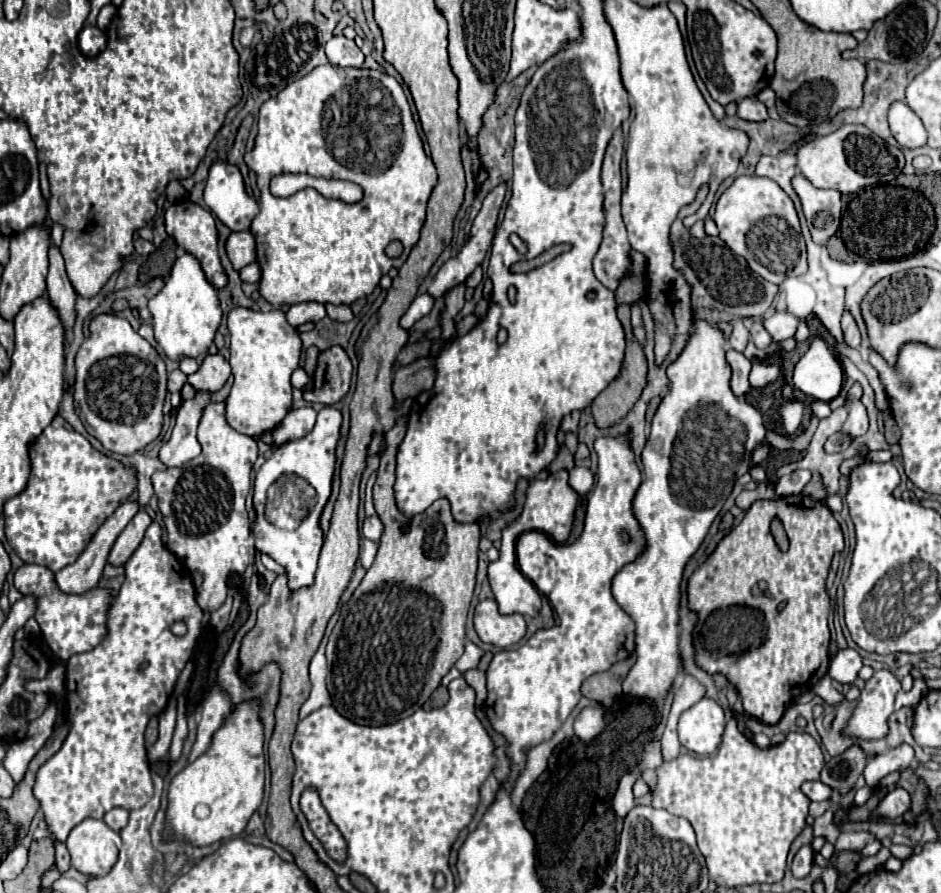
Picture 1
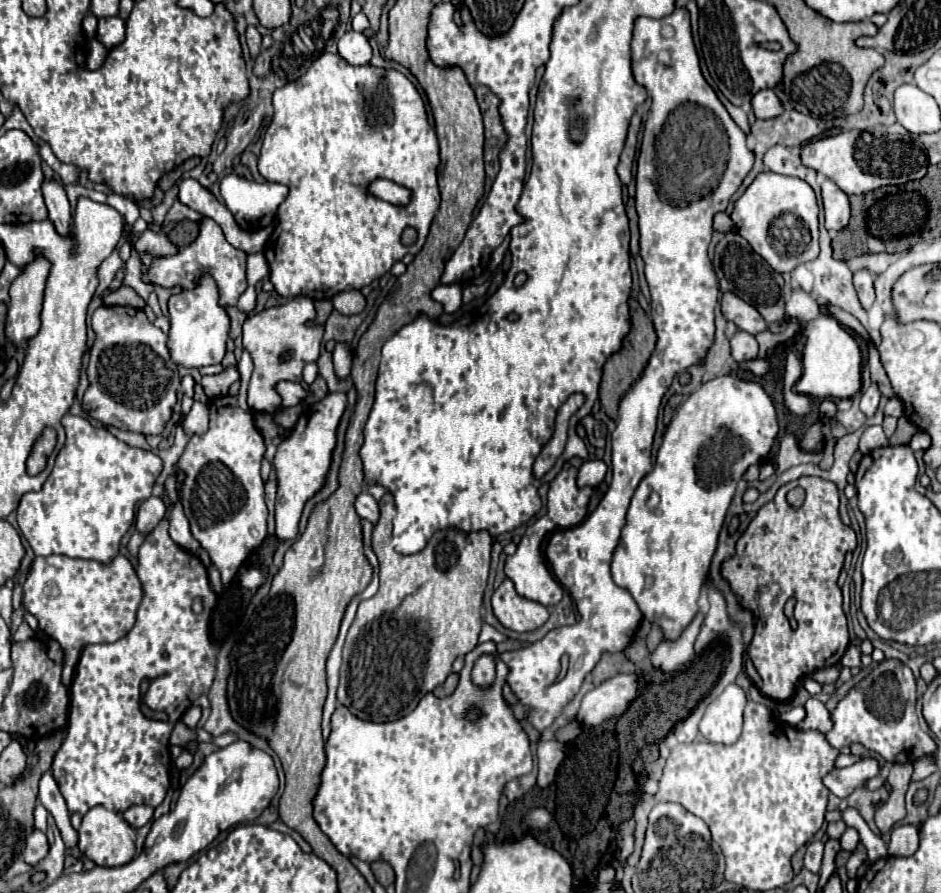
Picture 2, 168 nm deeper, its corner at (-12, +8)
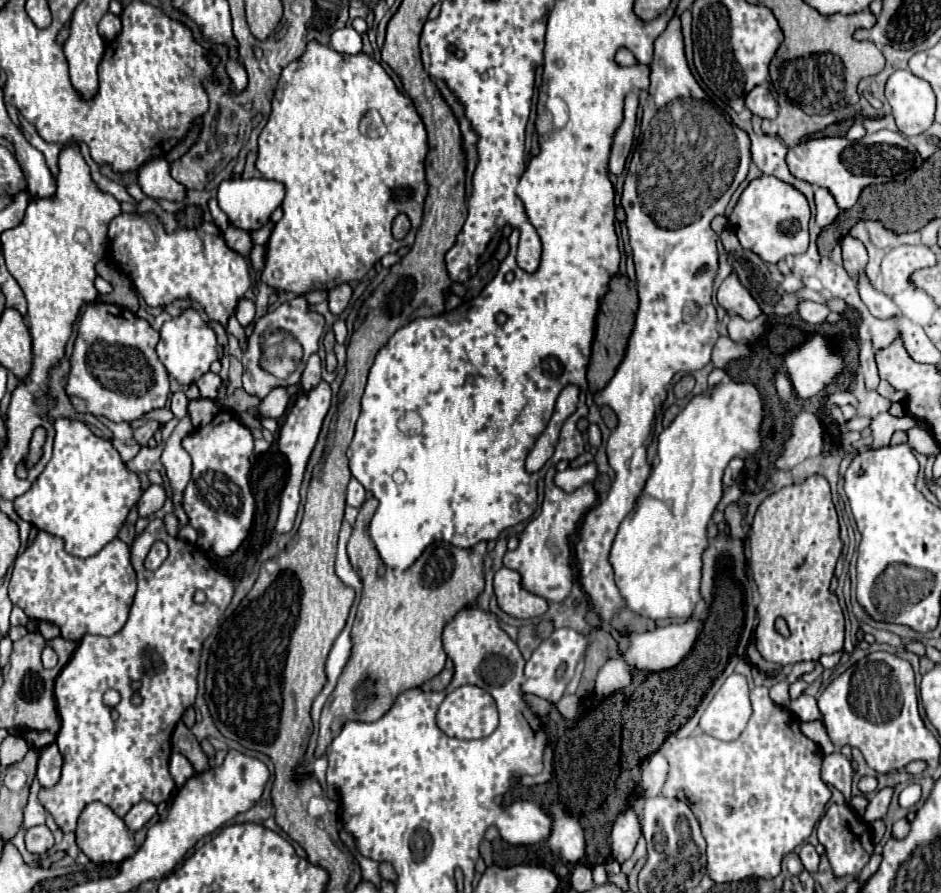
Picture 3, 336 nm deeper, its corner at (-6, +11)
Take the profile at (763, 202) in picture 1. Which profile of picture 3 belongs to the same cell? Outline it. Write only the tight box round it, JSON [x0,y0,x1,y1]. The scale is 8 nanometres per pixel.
[729,175,811,263]

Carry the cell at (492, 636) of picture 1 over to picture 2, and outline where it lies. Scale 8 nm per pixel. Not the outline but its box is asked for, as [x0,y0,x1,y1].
[491,578,549,632]

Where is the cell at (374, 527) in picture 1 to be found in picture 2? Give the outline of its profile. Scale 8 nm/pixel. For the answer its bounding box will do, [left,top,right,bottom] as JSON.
[355,492,379,524]

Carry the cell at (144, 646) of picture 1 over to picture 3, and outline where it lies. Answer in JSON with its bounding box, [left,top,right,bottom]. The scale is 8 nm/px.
[39,519,237,833]

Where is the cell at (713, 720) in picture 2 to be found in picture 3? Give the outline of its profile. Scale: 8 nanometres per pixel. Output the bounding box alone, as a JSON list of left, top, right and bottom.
[699,673,751,741]

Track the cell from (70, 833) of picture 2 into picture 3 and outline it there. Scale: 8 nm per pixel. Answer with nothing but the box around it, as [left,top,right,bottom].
[37,743,63,787]

